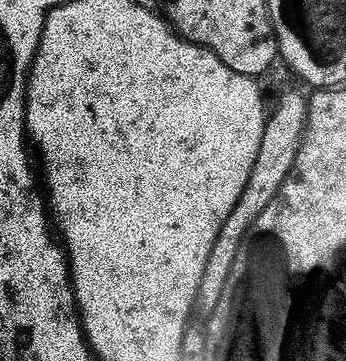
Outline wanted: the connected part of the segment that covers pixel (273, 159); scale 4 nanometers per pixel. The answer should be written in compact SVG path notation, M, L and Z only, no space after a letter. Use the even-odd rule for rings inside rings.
M287 91L276 101L275 108L272 111L270 108L269 114L266 116L261 145L257 149L257 157L253 161L249 181L245 181L245 189L241 189L241 197L237 197L237 205L233 205L233 209L229 209L229 217L225 217L225 225L221 225L221 233L217 233L217 241L213 241L213 249L209 249L209 261L205 261L205 273L203 274L203 286L201 288L201 307L203 303L207 313L211 313L218 304L218 298L221 297L222 289L229 277L229 269L233 269L233 261L241 249L241 241L249 233L253 221L257 221L257 217L261 217L265 205L269 205L269 201L273 201L273 197L277 197L277 189L281 189L285 177L295 163L295 158L299 152L299 142L303 140L303 132L307 130L307 101L308 96L306 94L302 95L299 91Z

